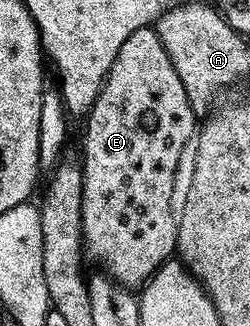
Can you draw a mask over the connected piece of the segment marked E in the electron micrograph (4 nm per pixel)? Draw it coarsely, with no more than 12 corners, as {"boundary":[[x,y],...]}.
{"boundary":[[152,27],[86,116],[89,260],[140,289],[177,254],[196,119]]}

